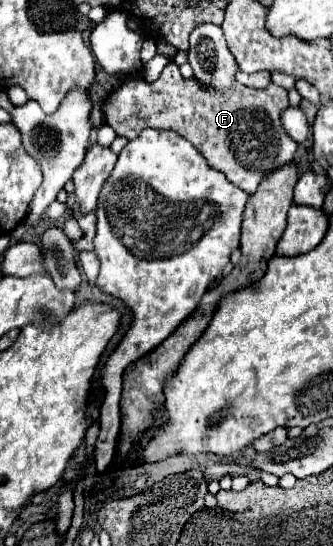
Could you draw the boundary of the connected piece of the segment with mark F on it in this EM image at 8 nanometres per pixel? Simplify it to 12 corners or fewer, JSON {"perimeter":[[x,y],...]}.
{"perimeter":[[168,65],[128,79],[106,123],[176,131],[246,193],[294,159],[284,87],[218,95]]}

